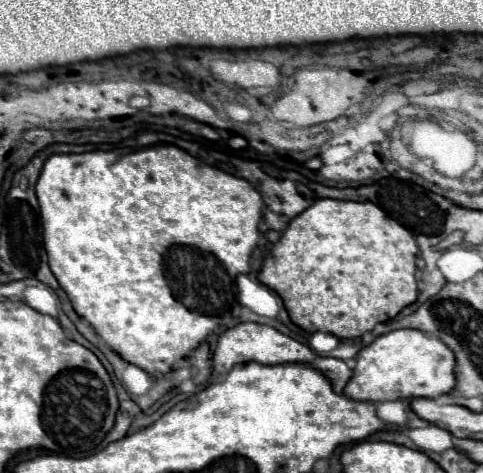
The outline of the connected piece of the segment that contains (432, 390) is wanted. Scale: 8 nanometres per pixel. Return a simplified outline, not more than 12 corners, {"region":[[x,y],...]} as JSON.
{"region":[[422,330],[362,348],[344,394],[356,402],[438,398],[456,356]]}

